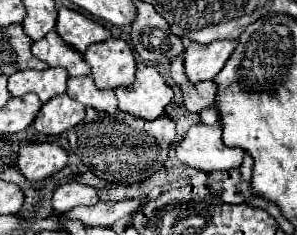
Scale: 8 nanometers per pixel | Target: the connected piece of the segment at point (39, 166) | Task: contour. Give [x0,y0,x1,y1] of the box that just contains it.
[17,143,67,181]

